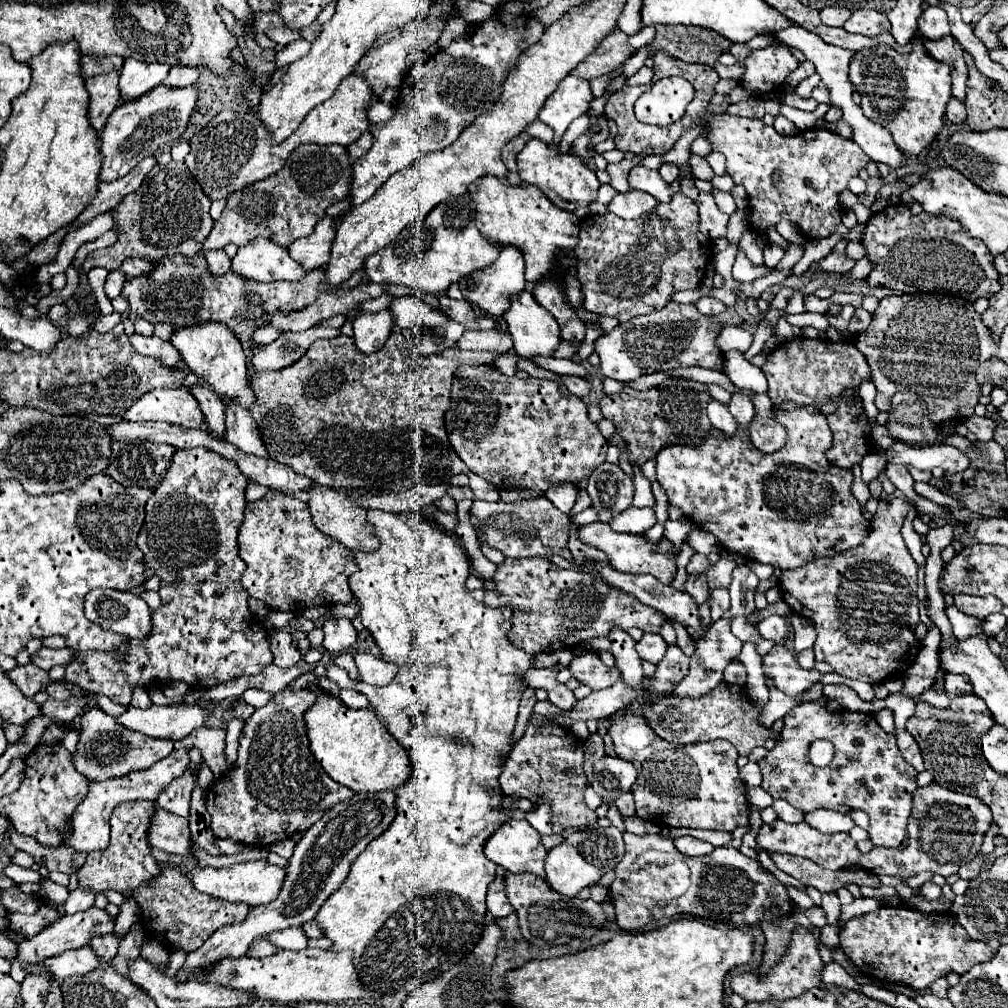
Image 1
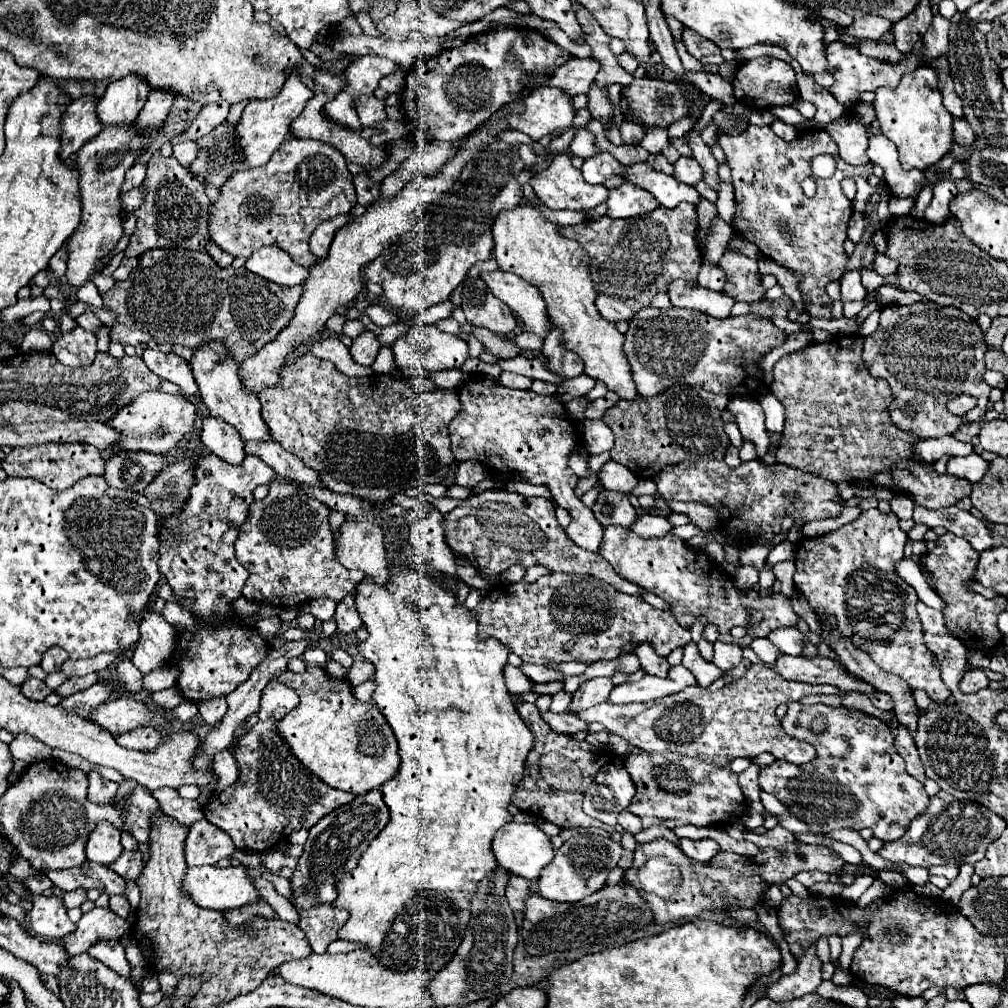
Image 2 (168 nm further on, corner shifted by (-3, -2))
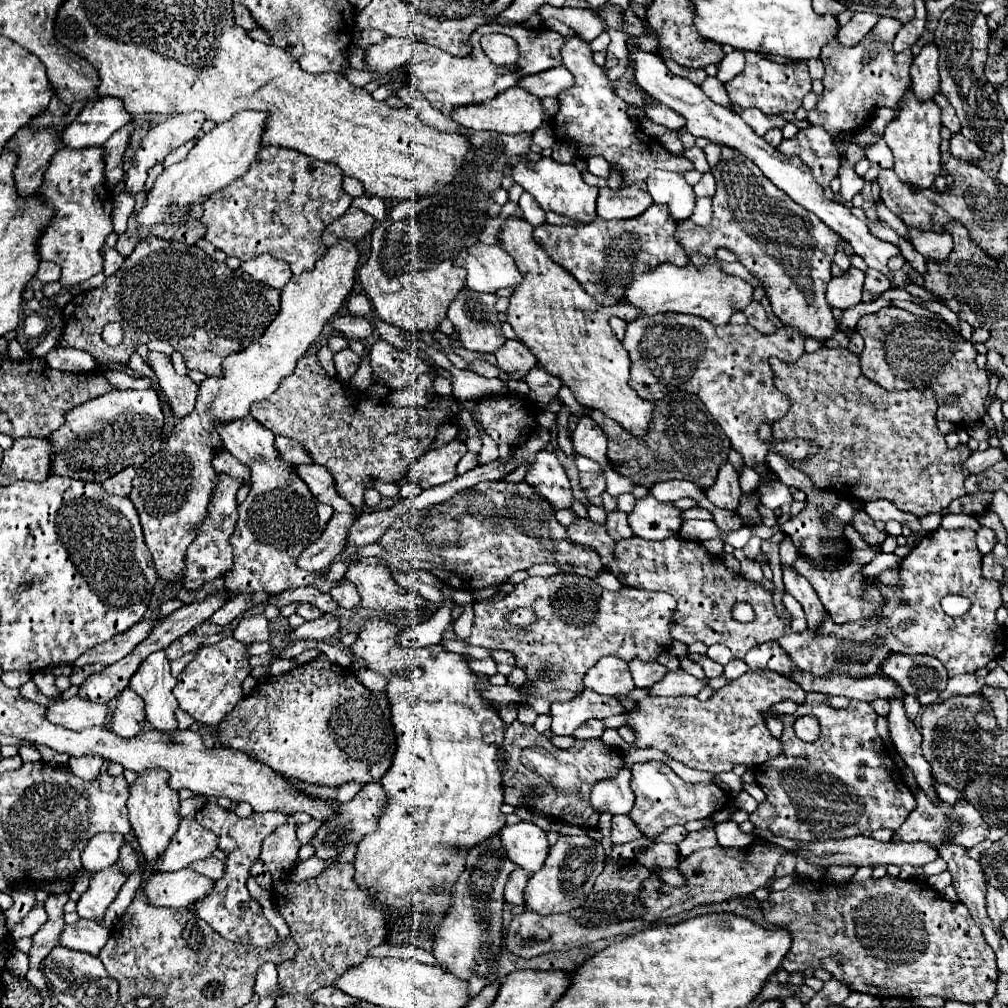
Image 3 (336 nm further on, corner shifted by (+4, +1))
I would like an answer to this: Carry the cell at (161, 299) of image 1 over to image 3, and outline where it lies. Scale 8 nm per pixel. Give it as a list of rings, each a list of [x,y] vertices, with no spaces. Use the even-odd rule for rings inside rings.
[[[143,238],[137,248],[125,258],[121,268],[107,276],[103,286],[77,294],[63,308],[63,332],[57,342],[59,348],[77,348],[89,352],[97,364],[129,364],[131,354],[149,340],[169,342],[185,360],[189,370],[199,370],[205,376],[221,374],[221,362],[239,350],[253,344],[273,322],[279,312],[281,292],[253,280],[241,268],[231,270],[225,262],[215,262],[199,246],[169,242],[161,238]],[[117,322],[123,328],[123,342],[109,346],[101,340],[105,324]]]

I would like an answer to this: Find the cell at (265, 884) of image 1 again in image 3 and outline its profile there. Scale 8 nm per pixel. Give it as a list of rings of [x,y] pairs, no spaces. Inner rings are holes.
[[[191,868],[157,872],[143,884],[147,902],[165,908],[189,908],[195,900],[207,896],[211,890],[213,880],[193,872]]]

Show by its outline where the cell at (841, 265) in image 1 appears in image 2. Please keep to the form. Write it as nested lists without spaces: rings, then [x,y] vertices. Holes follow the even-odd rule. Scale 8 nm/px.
[[[861,268],[861,281],[867,290],[874,290],[878,287],[888,285],[885,278],[878,275],[875,271]]]

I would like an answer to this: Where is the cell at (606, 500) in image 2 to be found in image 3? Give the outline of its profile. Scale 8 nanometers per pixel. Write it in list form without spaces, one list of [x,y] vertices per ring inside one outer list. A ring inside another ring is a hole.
[[[611,512],[611,514],[607,516],[605,528],[607,528],[609,536],[611,536],[615,542],[633,536],[633,532],[631,532],[631,528],[629,528],[629,524],[627,524],[627,514],[623,514],[623,512]]]

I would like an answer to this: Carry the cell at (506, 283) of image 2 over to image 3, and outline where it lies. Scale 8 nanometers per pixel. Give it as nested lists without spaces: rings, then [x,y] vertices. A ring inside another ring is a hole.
[[[499,244],[469,246],[457,256],[455,266],[467,270],[467,288],[497,292],[503,286],[519,286],[523,274],[517,270],[513,258]]]

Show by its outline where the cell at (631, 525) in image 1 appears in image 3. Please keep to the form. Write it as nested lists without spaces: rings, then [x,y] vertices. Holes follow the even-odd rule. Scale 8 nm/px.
[[[651,494],[639,498],[633,512],[629,514],[629,526],[635,536],[645,540],[665,540],[679,534],[681,530],[681,510],[669,502],[659,502]]]

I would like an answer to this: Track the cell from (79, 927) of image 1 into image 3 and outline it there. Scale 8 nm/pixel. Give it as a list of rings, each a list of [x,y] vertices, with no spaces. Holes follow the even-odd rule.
[[[117,864],[101,870],[101,872],[95,872],[91,876],[89,888],[77,900],[77,914],[81,918],[101,922],[107,906],[115,900],[119,888],[125,884],[125,880],[127,880],[127,876]]]

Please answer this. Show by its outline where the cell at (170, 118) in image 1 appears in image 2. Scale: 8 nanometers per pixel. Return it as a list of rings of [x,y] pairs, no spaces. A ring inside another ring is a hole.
[[[136,121],[128,129],[102,129],[92,141],[88,141],[76,155],[76,165],[80,169],[80,197],[82,197],[82,223],[70,237],[68,245],[68,269],[66,281],[74,287],[80,287],[94,271],[96,261],[108,255],[118,239],[122,237],[122,209],[120,209],[120,191],[124,183],[124,173],[134,161],[158,141],[162,127],[140,129]]]

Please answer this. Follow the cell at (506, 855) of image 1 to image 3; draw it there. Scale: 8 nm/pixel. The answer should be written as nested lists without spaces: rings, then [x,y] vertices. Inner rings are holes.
[[[517,822],[513,826],[505,826],[501,830],[501,840],[507,848],[509,860],[533,874],[543,866],[549,854],[547,834],[531,822]]]

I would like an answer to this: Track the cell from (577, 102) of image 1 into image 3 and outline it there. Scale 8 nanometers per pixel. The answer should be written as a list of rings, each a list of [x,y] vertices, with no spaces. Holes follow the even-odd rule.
[[[513,86],[513,88],[497,94],[497,98],[493,98],[489,102],[459,106],[457,110],[451,112],[451,118],[457,124],[461,124],[465,128],[473,128],[473,130],[493,130],[499,134],[525,134],[525,132],[531,134],[543,122],[543,108],[541,108],[539,98],[535,98],[533,94],[525,92],[519,86]]]

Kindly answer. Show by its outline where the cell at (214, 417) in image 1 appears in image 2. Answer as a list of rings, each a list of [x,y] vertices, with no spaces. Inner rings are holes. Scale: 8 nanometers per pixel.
[[[220,417],[204,419],[200,439],[208,451],[216,453],[220,459],[228,463],[240,465],[246,457],[240,433],[236,433],[236,429],[232,429],[232,425],[228,425],[226,421],[220,421]]]

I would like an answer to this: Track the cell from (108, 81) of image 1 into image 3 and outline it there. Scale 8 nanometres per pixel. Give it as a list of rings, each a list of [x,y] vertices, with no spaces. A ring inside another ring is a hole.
[[[21,128],[5,146],[5,150],[17,154],[17,164],[13,170],[17,194],[21,200],[27,200],[37,192],[37,186],[43,182],[43,172],[49,168],[49,160],[55,154],[59,144],[59,136],[41,130],[33,132],[29,128]]]

